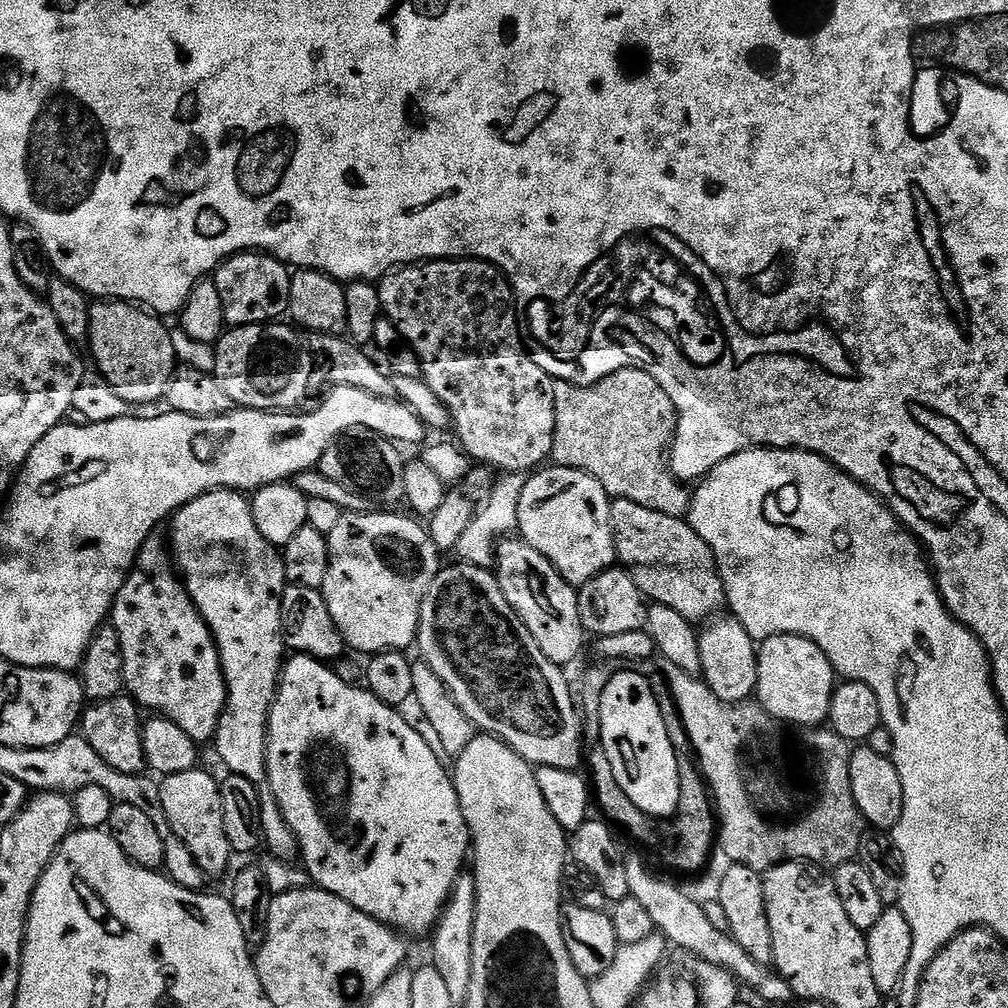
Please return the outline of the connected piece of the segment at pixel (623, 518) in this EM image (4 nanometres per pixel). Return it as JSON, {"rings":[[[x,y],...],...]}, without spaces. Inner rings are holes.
{"rings":[[[612,500],[610,518],[616,536],[616,559],[652,604],[670,606],[693,622],[707,621],[725,607],[724,583],[714,554],[694,534],[687,519],[670,518],[670,514],[646,510],[646,506],[629,500]]]}

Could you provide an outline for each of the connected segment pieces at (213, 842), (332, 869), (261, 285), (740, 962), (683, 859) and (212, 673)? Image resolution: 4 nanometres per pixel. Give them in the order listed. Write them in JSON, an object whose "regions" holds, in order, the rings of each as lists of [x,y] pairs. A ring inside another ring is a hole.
{"regions":[[[[199,767],[186,770],[185,773],[174,773],[159,781],[162,810],[166,810],[166,818],[170,818],[170,826],[182,842],[186,842],[186,850],[194,854],[194,862],[202,866],[205,877],[220,876],[234,859],[230,846],[230,838],[226,838],[226,826],[222,814],[222,794],[217,777],[208,772],[200,772]]],[[[292,654],[285,659],[280,682],[276,686],[276,697],[268,715],[267,784],[290,830],[294,832],[294,838],[298,838],[300,860],[308,867],[308,872],[312,875],[311,883],[315,887],[350,902],[350,906],[362,910],[362,914],[373,916],[383,924],[403,930],[405,933],[408,931],[409,937],[420,936],[423,932],[424,935],[431,933],[440,918],[440,911],[452,893],[454,882],[461,872],[465,871],[464,859],[467,856],[469,859],[470,856],[470,837],[466,818],[462,818],[462,806],[458,802],[456,785],[446,765],[438,762],[434,750],[430,750],[430,746],[422,742],[422,734],[418,734],[418,730],[410,730],[410,726],[406,726],[397,709],[384,704],[373,692],[369,692],[367,687],[360,685],[359,688],[356,684],[347,684],[332,668],[335,667],[329,666],[323,660],[316,660],[313,656],[303,654]]],[[[249,250],[228,257],[214,273],[218,295],[222,297],[222,314],[228,328],[271,324],[288,316],[290,282],[289,265],[267,252]]],[[[628,854],[625,855],[624,861],[626,878],[630,885],[628,894],[638,898],[638,902],[649,912],[651,920],[654,921],[656,932],[663,935],[669,945],[677,944],[682,951],[689,952],[692,958],[713,963],[714,966],[729,971],[745,989],[748,987],[750,991],[757,992],[768,1004],[784,1006],[795,1001],[796,997],[788,982],[771,967],[760,965],[754,958],[750,958],[729,933],[713,927],[706,918],[703,903],[700,900],[696,901],[694,897],[687,896],[678,885],[648,872],[642,857]]],[[[652,660],[635,661],[634,670],[638,674],[648,677],[650,686],[660,703],[660,709],[666,722],[666,730],[670,734],[670,742],[674,746],[676,757],[680,763],[682,783],[680,786],[678,815],[671,822],[665,823],[668,824],[665,828],[660,825],[663,823],[657,822],[655,819],[646,819],[644,813],[638,811],[632,805],[630,798],[626,798],[626,794],[620,789],[618,782],[614,778],[614,770],[610,770],[610,766],[606,762],[599,762],[600,764],[593,766],[592,776],[590,775],[590,788],[594,793],[595,803],[597,800],[600,803],[601,810],[604,811],[602,816],[605,821],[611,822],[617,829],[640,828],[645,823],[644,840],[650,847],[657,848],[670,863],[677,864],[678,867],[685,868],[688,872],[696,872],[712,856],[712,844],[714,848],[718,840],[718,820],[714,815],[713,805],[709,801],[708,804],[704,801],[706,788],[702,783],[702,776],[698,771],[697,761],[694,759],[692,740],[686,734],[686,726],[682,722],[680,711],[676,705],[676,699],[666,682],[666,678],[658,671],[657,665]]],[[[153,534],[140,547],[135,567],[124,578],[122,590],[118,590],[110,613],[110,627],[122,642],[122,666],[124,667],[124,686],[127,695],[136,701],[141,709],[149,708],[157,717],[164,717],[175,726],[181,727],[197,746],[215,741],[218,722],[226,706],[226,682],[220,665],[220,655],[212,632],[206,626],[200,611],[188,597],[184,582],[174,571],[174,560],[167,543]]]]}

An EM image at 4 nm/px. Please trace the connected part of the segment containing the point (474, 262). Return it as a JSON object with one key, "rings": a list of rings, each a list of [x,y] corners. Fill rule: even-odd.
{"rings":[[[449,258],[447,260],[429,260],[418,264],[406,264],[398,268],[393,268],[378,281],[380,289],[380,307],[383,315],[398,330],[401,340],[418,358],[420,363],[420,376],[442,398],[446,410],[452,419],[451,431],[456,432],[455,439],[465,456],[471,458],[477,465],[487,466],[489,469],[496,470],[501,468],[501,473],[522,472],[531,473],[539,469],[552,455],[554,446],[554,426],[556,425],[556,411],[554,410],[554,386],[556,381],[534,358],[528,353],[524,346],[524,340],[520,336],[520,321],[516,318],[516,305],[514,303],[514,293],[512,285],[504,277],[504,273],[495,264],[487,264],[484,260],[475,258]]]}

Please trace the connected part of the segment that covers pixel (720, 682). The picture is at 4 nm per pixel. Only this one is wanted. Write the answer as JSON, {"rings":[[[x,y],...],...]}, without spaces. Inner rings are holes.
{"rings":[[[724,615],[709,619],[699,629],[698,654],[702,654],[699,675],[710,686],[712,693],[722,698],[722,702],[743,704],[756,696],[758,644],[750,638],[750,634],[746,634],[746,626],[742,626],[742,622],[738,622],[735,616]]]}

